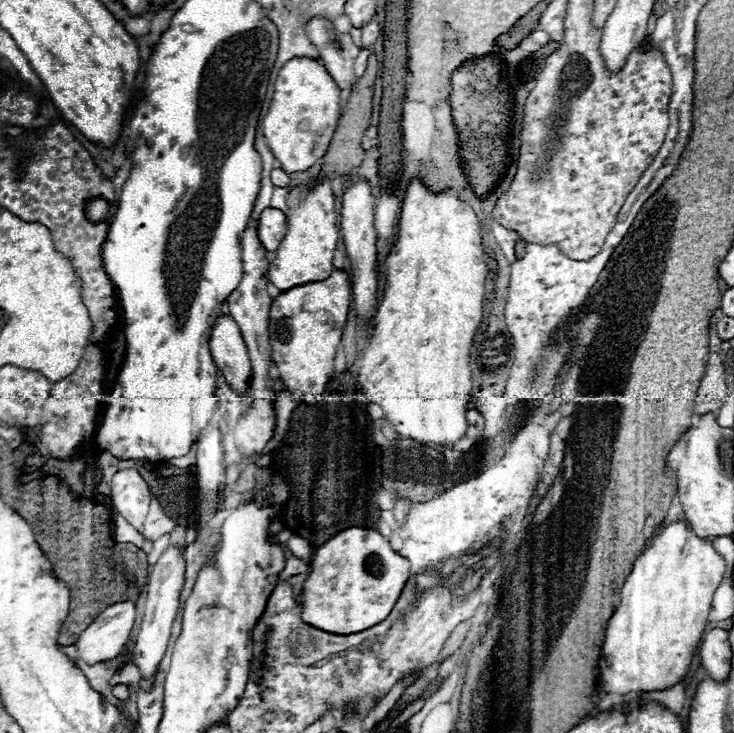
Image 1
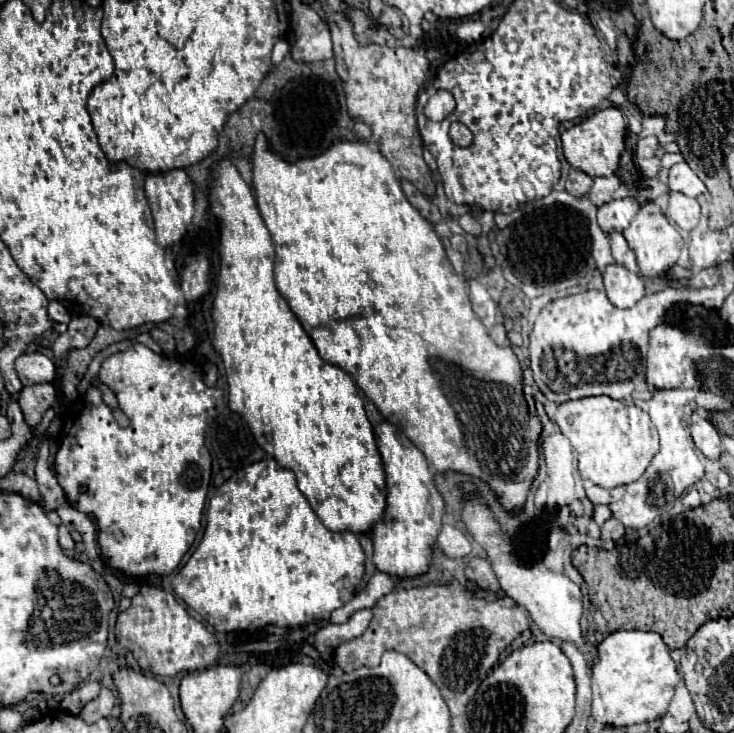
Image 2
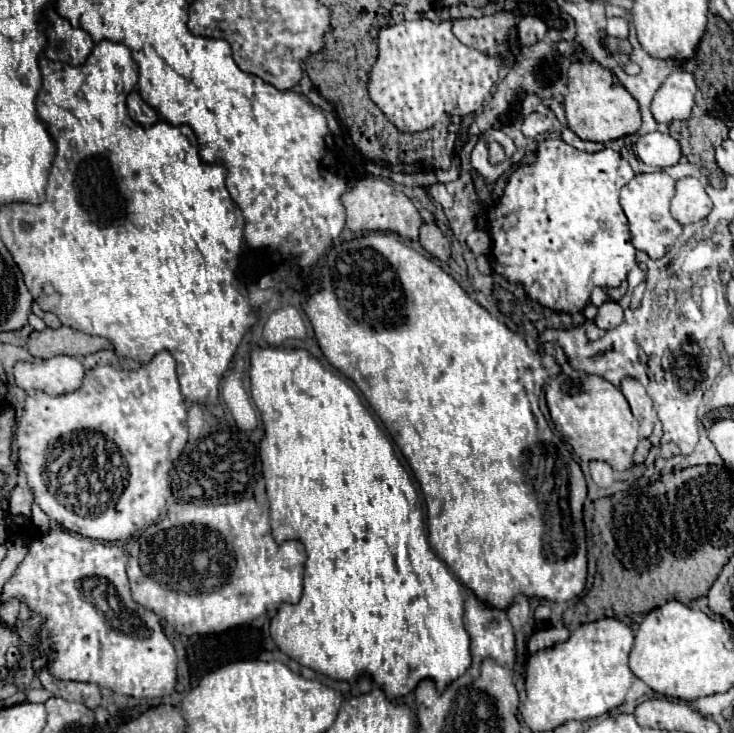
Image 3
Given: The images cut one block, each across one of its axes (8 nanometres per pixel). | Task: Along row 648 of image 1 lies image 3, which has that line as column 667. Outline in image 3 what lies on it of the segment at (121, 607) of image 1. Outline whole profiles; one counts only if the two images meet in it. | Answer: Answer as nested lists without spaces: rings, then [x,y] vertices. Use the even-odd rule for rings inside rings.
[[[678,68],[674,74],[666,78],[652,100],[652,114],[658,122],[670,124],[672,120],[686,120],[690,118],[690,110],[694,104],[696,82],[694,74]]]

